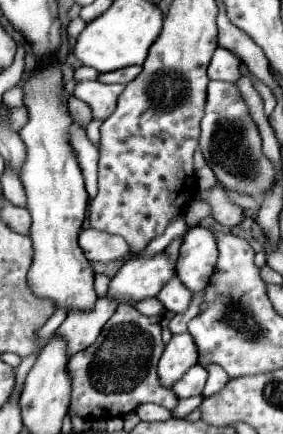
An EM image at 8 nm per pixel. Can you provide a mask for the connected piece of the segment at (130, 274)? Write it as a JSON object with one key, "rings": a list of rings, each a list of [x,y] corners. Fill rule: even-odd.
{"rings":[[[167,251],[153,257],[131,257],[113,277],[107,295],[133,305],[145,297],[155,297],[173,275],[175,259]]]}

